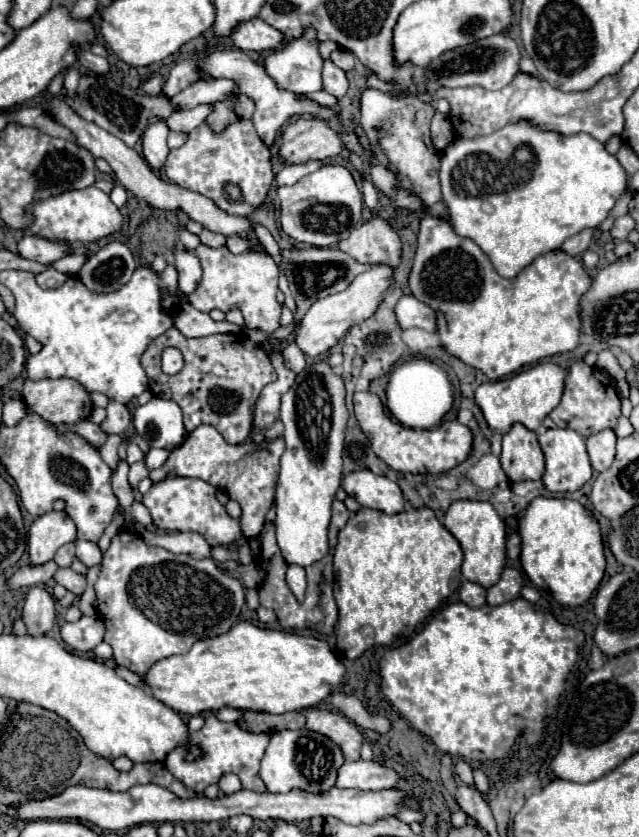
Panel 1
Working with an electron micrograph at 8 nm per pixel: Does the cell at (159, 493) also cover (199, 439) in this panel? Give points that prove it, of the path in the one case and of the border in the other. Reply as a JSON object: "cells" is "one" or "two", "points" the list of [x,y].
{"cells":"two","points":[[153,484],[157,484],[170,476],[190,477],[208,482],[210,486],[217,488],[217,491]]}

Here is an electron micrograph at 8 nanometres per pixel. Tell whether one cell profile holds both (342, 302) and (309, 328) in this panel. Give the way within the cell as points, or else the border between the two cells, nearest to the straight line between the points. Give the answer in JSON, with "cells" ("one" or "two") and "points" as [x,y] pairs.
{"cells":"one","points":[[324,318]]}

